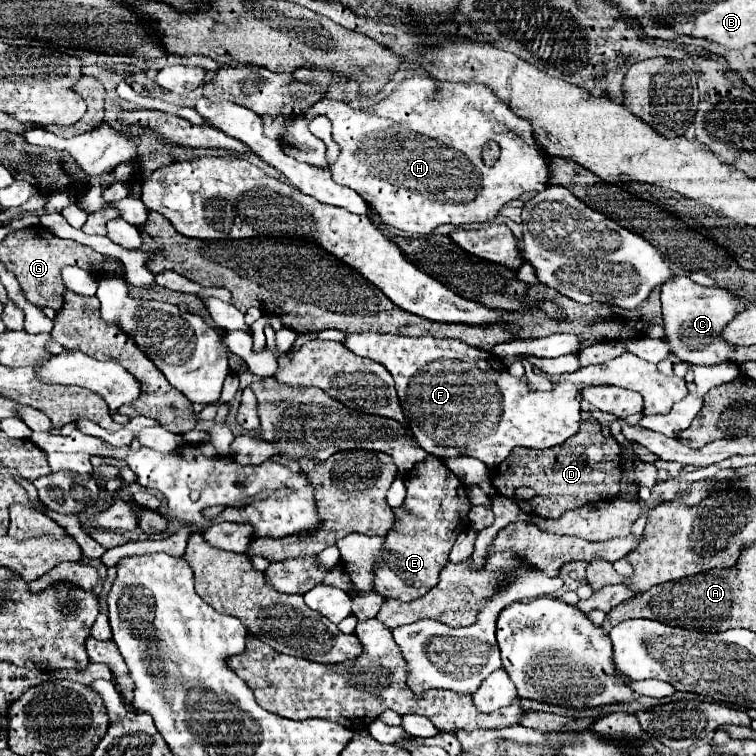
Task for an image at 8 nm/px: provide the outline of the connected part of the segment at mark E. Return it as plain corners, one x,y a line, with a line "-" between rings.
427,457
421,467
411,471
405,481
407,497
401,507
395,509
397,523
385,537
385,551
377,559
377,593
383,597
395,597
413,601
425,595
439,581
439,571
449,563
449,551
457,535
469,529
467,511
471,507
465,485
447,469
437,457

